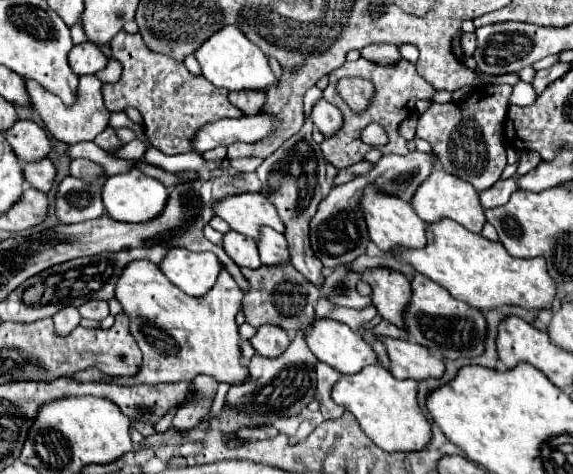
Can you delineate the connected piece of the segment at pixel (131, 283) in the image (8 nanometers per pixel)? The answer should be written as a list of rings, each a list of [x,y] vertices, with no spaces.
[[[134,260],[124,268],[124,272],[120,274],[120,278],[116,282],[116,300],[120,302],[124,314],[130,318],[130,332],[136,338],[136,342],[144,354],[142,368],[134,376],[110,376],[110,378],[106,374],[102,374],[98,368],[88,368],[88,370],[76,372],[72,376],[72,380],[132,386],[132,384],[180,382],[180,380],[192,380],[198,374],[210,374],[218,382],[238,384],[244,380],[244,376],[248,376],[246,366],[240,364],[240,346],[238,346],[240,336],[238,336],[238,324],[234,322],[234,316],[238,314],[238,310],[242,306],[242,292],[236,286],[234,278],[226,270],[222,270],[218,274],[214,288],[208,290],[208,294],[204,298],[194,298],[194,296],[184,294],[182,290],[176,290],[176,286],[172,286],[172,282],[168,282],[168,278],[164,278],[164,274],[160,274],[160,268],[154,262]]]

